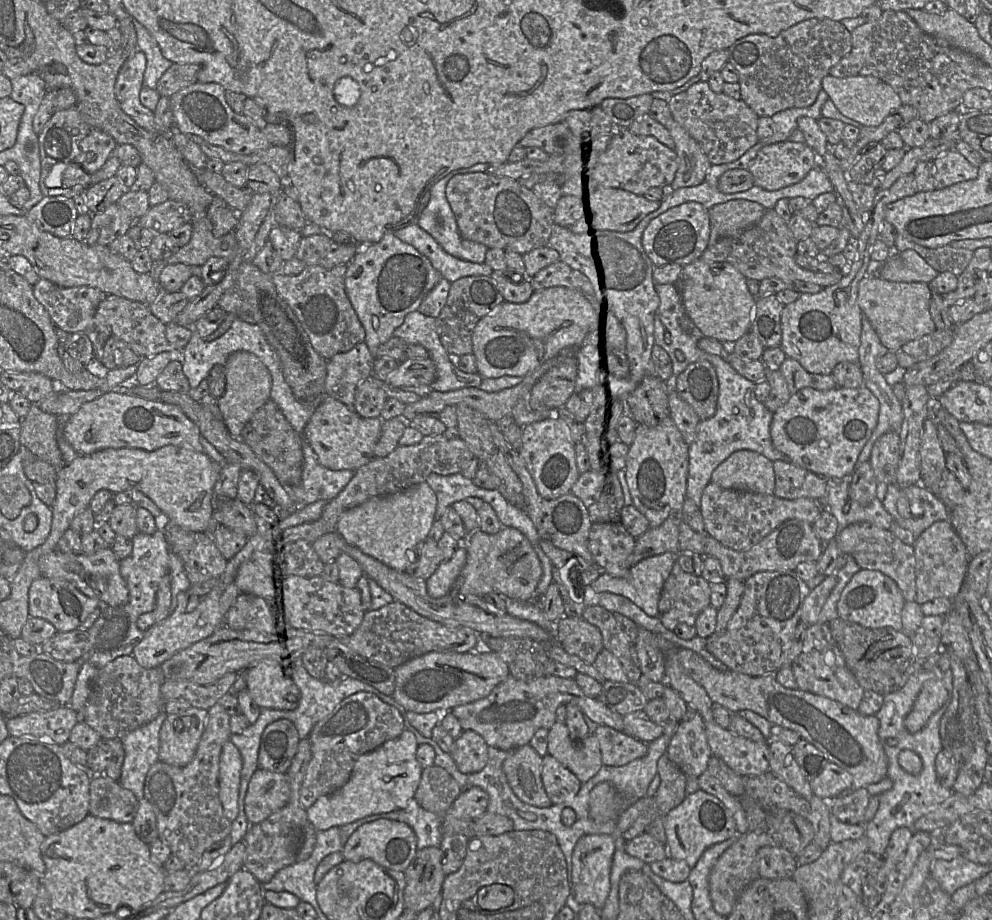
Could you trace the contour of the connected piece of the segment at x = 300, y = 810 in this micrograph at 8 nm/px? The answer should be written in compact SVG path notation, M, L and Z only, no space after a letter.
M301 739L297 753L287 771L290 784L289 801L283 808L264 821L250 825L245 834L243 842L246 851L243 869L250 872L261 884L269 882L279 870L296 862L297 853L305 837L306 830L314 828L308 819L306 810L300 803L300 790L311 759L310 740Z

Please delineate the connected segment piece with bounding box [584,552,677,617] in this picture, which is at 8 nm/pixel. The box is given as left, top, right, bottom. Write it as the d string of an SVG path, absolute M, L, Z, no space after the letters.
M665 552L660 555L650 556L640 560L633 565L623 577L612 576L603 571L593 583L584 586L584 592L587 589L591 589L595 593L609 592L622 595L641 608L650 617L657 617L658 603L663 585L676 561L677 554Z

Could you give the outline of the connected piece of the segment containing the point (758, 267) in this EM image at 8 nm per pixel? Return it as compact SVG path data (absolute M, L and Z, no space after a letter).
M769 209L756 224L746 229L740 236L721 238L715 244L708 245L700 258L707 262L728 262L747 279L757 281L766 278L779 278L785 283L799 280L815 283L821 287L829 287L841 280L843 277L841 270L834 273L822 273L800 267L795 261L797 242L787 223L774 209Z

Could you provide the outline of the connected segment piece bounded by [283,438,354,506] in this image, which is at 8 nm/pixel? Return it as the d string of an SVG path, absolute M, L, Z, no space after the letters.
M303 438L303 471L299 485L283 485L290 498L300 506L334 499L349 483L354 472L330 470L318 462L317 455Z

